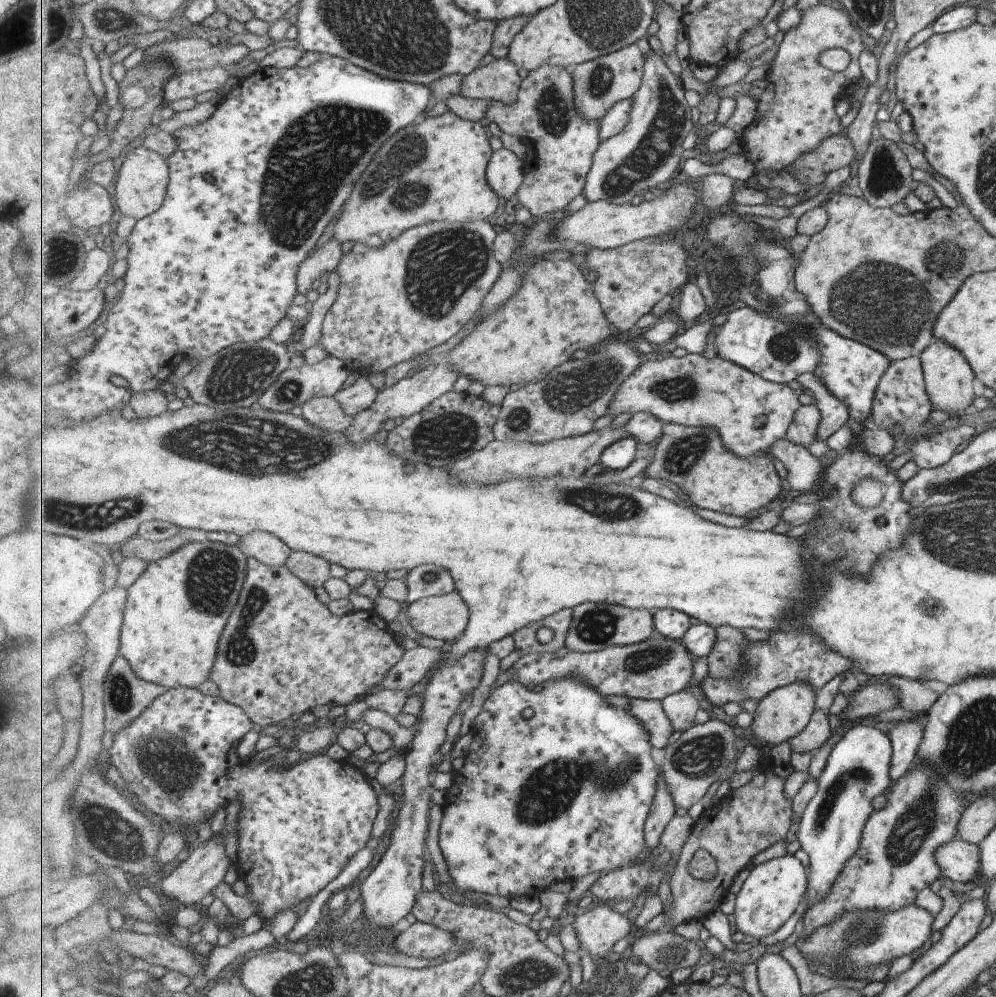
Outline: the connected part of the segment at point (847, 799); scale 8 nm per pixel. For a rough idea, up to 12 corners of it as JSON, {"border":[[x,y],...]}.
{"border":[[860,726],[832,748],[797,832],[807,909],[862,847],[887,794],[888,734]]}

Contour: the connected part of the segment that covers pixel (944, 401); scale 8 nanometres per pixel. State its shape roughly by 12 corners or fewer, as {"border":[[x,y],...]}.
{"border":[[932,338],[919,357],[935,410],[972,411],[975,375],[956,346]]}

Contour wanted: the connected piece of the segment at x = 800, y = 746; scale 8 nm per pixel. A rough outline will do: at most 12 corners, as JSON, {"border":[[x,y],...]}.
{"border":[[816,709],[791,741],[800,754],[814,754],[830,739],[828,711]]}

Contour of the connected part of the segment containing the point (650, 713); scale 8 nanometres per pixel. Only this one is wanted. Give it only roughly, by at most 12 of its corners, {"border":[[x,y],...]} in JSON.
{"border":[[632,699],[635,713],[658,748],[676,731],[664,702]]}

